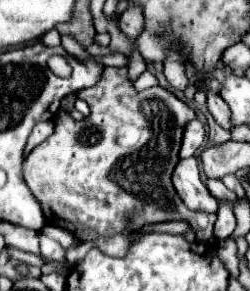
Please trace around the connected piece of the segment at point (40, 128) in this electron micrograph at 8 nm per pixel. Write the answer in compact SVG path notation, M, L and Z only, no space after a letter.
M41 122L33 128L31 136L29 136L29 142L25 146L25 154L29 154L37 144L41 144L45 138L49 138L53 134L53 122Z

